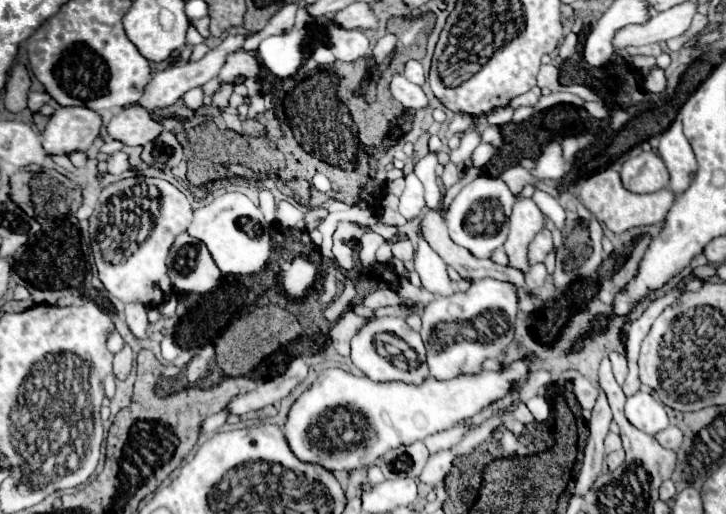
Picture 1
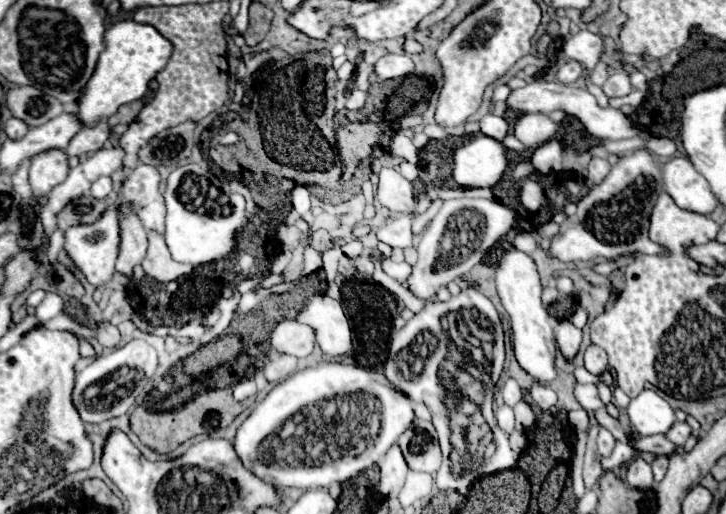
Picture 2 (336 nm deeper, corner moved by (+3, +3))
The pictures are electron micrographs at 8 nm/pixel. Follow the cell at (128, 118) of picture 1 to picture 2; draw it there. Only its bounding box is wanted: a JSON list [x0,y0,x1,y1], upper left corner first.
[67,124,105,156]

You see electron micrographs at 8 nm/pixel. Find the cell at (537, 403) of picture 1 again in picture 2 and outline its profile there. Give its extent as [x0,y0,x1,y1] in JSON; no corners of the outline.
[529,382,557,410]

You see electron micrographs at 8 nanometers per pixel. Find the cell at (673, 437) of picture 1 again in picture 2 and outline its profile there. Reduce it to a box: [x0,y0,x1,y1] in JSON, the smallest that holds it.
[665,422,691,446]

